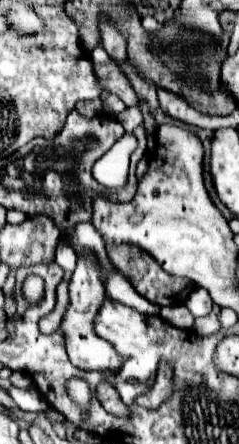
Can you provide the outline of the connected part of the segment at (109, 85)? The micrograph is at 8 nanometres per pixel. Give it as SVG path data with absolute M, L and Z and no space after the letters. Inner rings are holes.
M94 64L94 72L98 76L102 90L116 94L126 106L138 106L138 96L134 92L130 80L122 74L122 70L116 64L108 64L108 66L96 66Z

